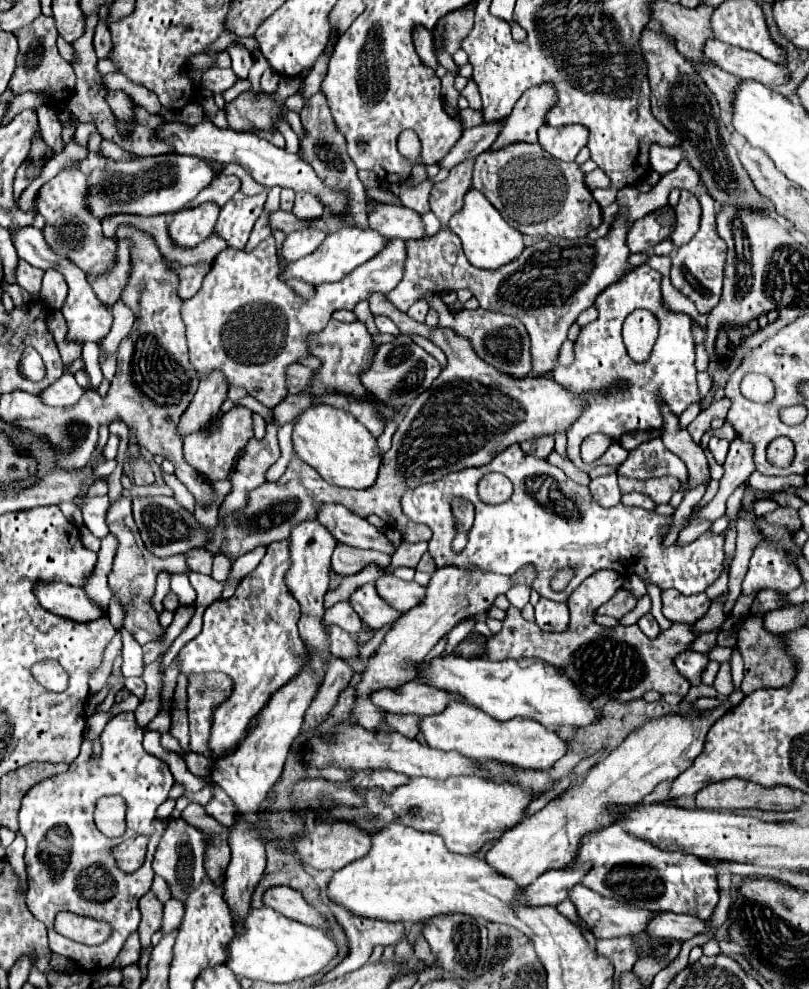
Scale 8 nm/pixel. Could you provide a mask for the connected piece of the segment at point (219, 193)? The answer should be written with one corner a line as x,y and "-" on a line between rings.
217,176
217,180
213,180
213,184
209,184
209,188
201,190
201,194
197,196
197,200
193,200
193,204
189,206
197,206
203,202
217,202
219,206
223,206
227,200
231,200
231,196
239,192
239,178
237,176

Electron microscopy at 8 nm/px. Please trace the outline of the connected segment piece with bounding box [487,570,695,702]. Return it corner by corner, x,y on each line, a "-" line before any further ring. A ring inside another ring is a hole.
599,570
585,578
567,600
571,610
571,622
565,632
545,632
535,622
523,620
521,610
511,606
503,620
503,630
487,640
487,658
541,658
555,668
561,668
561,672
565,672
565,676
573,680
573,684
589,700
609,696
619,702
631,702
643,698
643,694
649,690
655,690
659,694
675,692
679,696
685,696
691,686
677,672
673,656
687,650
687,644
695,640
695,634
689,630
687,624
673,624
657,638
647,638
637,624
603,628
595,622
595,610
605,604
617,588
623,586
623,580
625,578
621,574
611,570

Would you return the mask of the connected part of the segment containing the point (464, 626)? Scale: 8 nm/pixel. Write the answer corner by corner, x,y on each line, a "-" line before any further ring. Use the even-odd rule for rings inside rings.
467,619
458,623
448,634
448,641
445,650
440,656
448,656
453,653
455,646
463,641
472,632
475,625
474,619

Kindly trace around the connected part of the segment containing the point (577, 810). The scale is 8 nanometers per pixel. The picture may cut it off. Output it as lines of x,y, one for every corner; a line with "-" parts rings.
723,702
721,708
713,710
711,716
705,714
701,718
683,718
683,716
665,716
647,722
637,732
629,734
623,744
619,744
611,754
601,758
587,774
583,784
577,784
573,788
567,788
559,798
551,800
543,810
539,810
533,816
527,816
523,822
519,822
515,828
507,830
501,840
495,842
495,846
485,854
485,862
493,866
499,874
505,878
511,878
519,888
529,886
537,876
551,868
561,868
563,864
569,864
573,860
573,852
577,852
577,840
581,840
581,832
593,832
597,828
609,826
609,816
605,816
605,804
637,804
643,802
643,798
663,780
677,778
683,770
687,770
693,760
703,750
705,734
711,728
711,724
721,718
731,708
729,702

